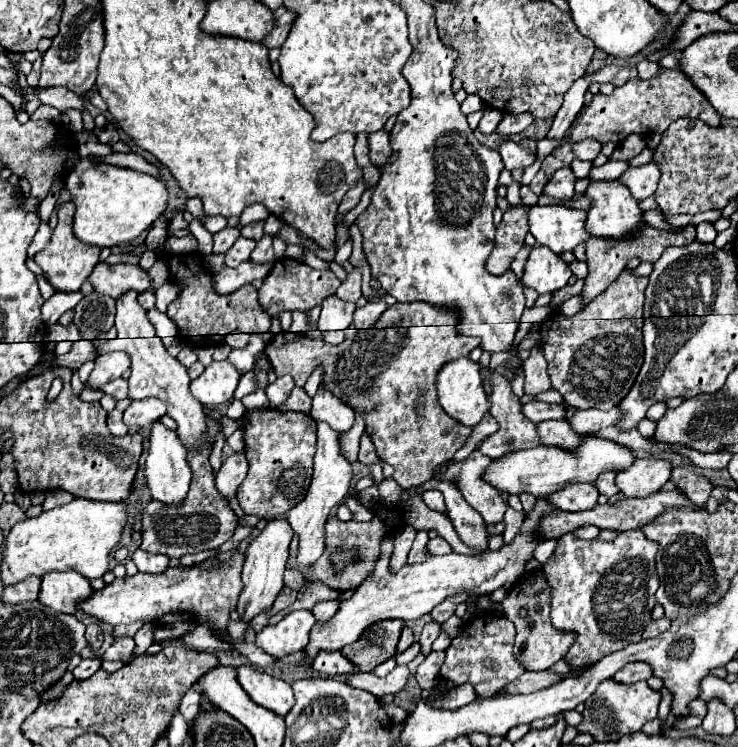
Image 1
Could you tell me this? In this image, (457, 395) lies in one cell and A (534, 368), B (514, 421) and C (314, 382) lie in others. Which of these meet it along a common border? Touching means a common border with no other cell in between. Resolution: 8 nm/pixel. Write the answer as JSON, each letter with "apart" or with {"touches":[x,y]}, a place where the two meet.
{"A":"apart","B":{"touches":[488,403]},"C":"apart"}

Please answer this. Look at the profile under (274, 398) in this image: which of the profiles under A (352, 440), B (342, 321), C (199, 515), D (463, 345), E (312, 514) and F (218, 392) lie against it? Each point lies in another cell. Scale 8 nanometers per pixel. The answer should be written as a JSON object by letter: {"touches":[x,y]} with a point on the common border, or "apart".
{"A":"apart","B":"apart","C":"apart","D":{"touches":[289,375]},"E":"apart","F":"apart"}

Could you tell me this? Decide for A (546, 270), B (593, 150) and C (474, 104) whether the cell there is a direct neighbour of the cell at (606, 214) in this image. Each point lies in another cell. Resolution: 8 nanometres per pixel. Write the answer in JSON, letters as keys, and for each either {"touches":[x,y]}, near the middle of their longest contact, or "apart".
{"A":"apart","B":"apart","C":"apart"}

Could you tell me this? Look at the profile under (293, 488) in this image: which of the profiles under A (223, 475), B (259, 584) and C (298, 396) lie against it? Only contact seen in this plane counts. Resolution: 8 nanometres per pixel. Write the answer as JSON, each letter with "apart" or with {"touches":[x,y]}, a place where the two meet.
{"A":{"touches":[246,473]},"B":{"touches":[276,517]},"C":{"touches":[293,410]}}

